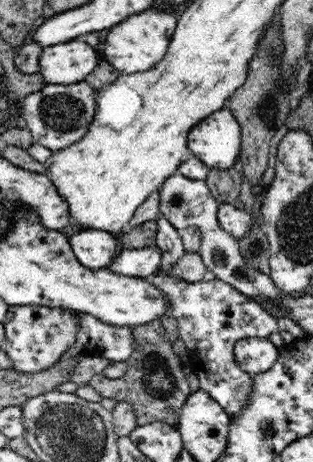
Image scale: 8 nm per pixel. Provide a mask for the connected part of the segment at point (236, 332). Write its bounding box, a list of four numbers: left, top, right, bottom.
[145,215,278,418]

